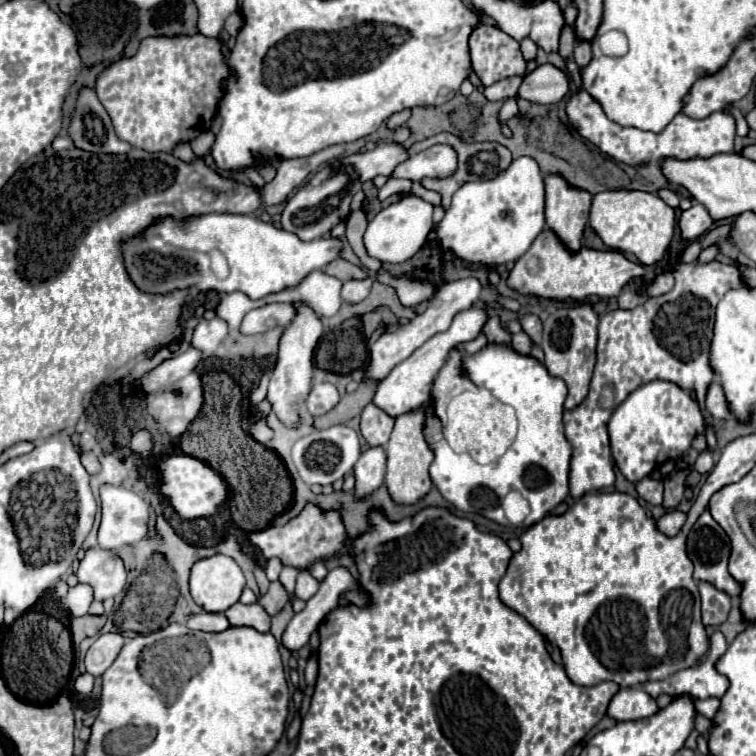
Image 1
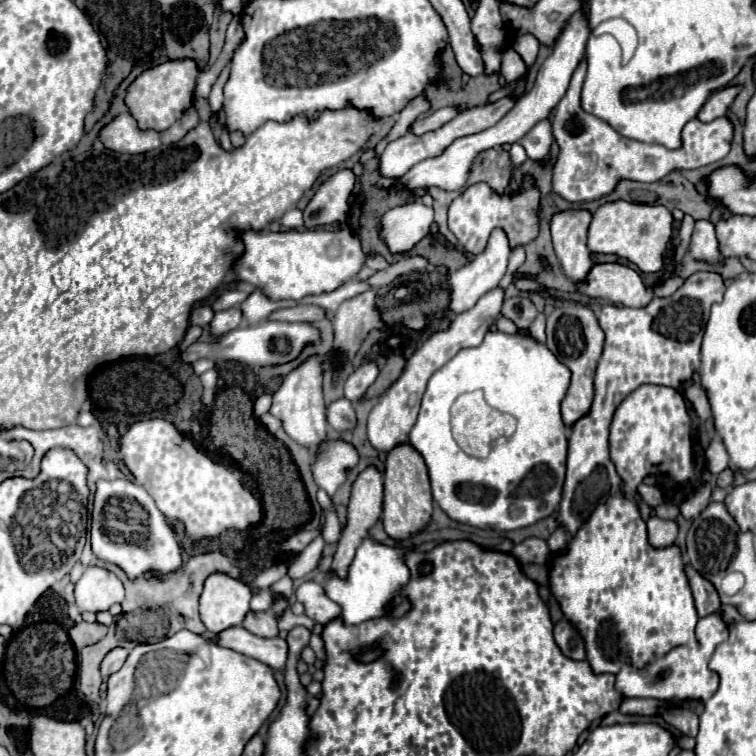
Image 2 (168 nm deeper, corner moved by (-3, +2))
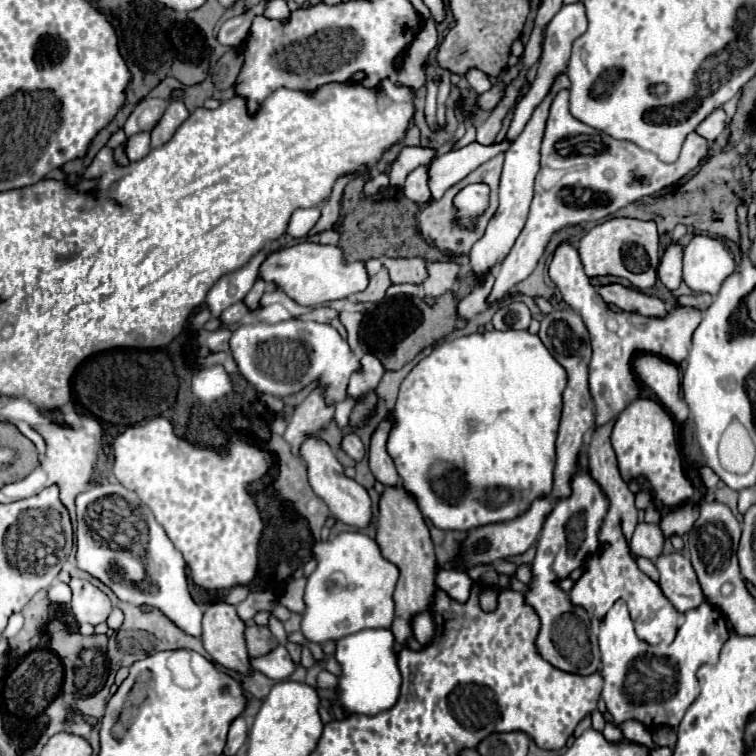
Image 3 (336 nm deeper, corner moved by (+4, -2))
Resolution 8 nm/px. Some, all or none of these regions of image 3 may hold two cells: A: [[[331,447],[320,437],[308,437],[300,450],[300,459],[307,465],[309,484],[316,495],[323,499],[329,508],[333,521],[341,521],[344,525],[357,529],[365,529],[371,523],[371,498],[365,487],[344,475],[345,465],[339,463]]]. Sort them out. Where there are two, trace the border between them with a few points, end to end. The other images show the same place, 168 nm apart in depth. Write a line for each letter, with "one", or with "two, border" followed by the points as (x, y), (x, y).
A: one

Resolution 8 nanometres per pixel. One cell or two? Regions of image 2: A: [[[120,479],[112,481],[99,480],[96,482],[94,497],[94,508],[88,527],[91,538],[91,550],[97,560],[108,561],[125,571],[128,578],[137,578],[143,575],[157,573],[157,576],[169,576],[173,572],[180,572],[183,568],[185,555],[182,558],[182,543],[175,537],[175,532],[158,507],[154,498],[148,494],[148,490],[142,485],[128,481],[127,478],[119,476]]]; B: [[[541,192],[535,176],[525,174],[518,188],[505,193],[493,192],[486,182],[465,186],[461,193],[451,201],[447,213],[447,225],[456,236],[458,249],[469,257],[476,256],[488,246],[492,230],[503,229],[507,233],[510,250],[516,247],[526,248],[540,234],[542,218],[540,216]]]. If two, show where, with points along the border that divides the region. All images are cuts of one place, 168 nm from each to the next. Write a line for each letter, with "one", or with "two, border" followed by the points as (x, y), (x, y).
A: one
B: one

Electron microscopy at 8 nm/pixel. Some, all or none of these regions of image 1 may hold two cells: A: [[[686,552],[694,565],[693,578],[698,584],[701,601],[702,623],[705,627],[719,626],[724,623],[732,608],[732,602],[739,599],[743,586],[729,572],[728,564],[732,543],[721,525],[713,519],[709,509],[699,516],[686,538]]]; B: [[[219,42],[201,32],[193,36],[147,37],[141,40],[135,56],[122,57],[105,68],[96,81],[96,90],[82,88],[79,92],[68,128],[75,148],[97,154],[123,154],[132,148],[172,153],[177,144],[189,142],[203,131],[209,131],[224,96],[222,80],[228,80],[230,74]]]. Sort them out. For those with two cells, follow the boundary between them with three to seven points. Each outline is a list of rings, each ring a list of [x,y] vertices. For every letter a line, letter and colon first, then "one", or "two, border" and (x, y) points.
A: two, border (697, 582), (699, 580), (710, 582), (733, 600)
B: two, border (96, 90), (96, 97), (110, 118), (114, 132), (132, 147)

